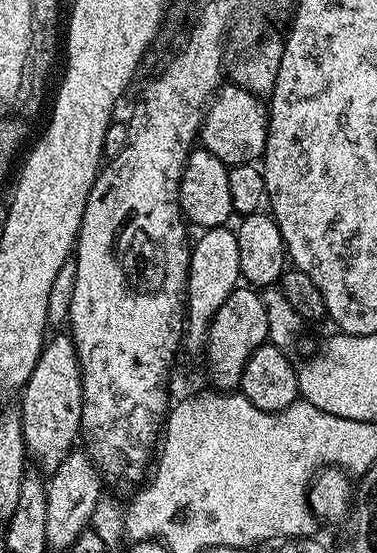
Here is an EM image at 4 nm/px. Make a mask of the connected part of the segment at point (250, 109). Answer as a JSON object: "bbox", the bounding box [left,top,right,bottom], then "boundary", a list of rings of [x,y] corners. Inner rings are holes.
{"bbox":[198,81,268,168],"boundary":[[[228,81],[212,96],[200,123],[198,139],[203,150],[214,153],[218,161],[231,168],[244,163],[255,164],[263,156],[267,136],[268,112],[261,96]]]}

